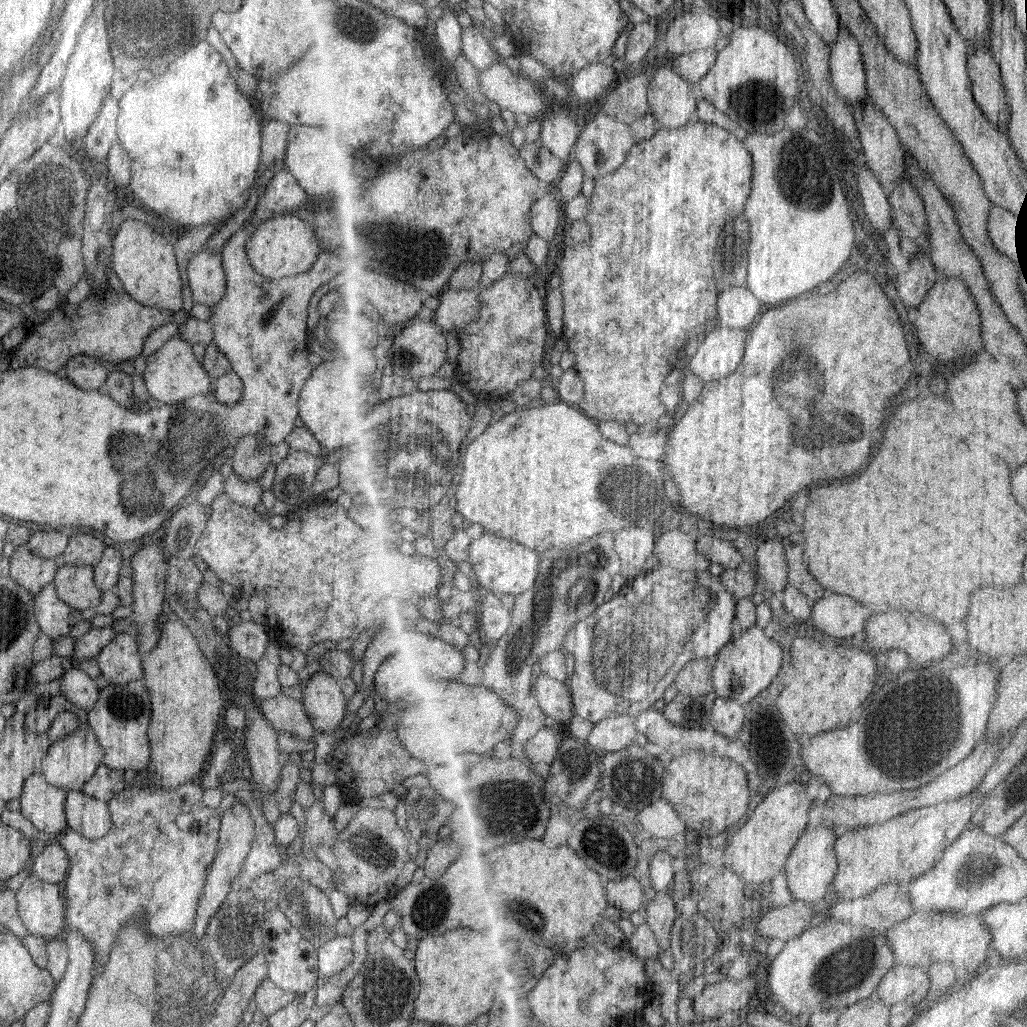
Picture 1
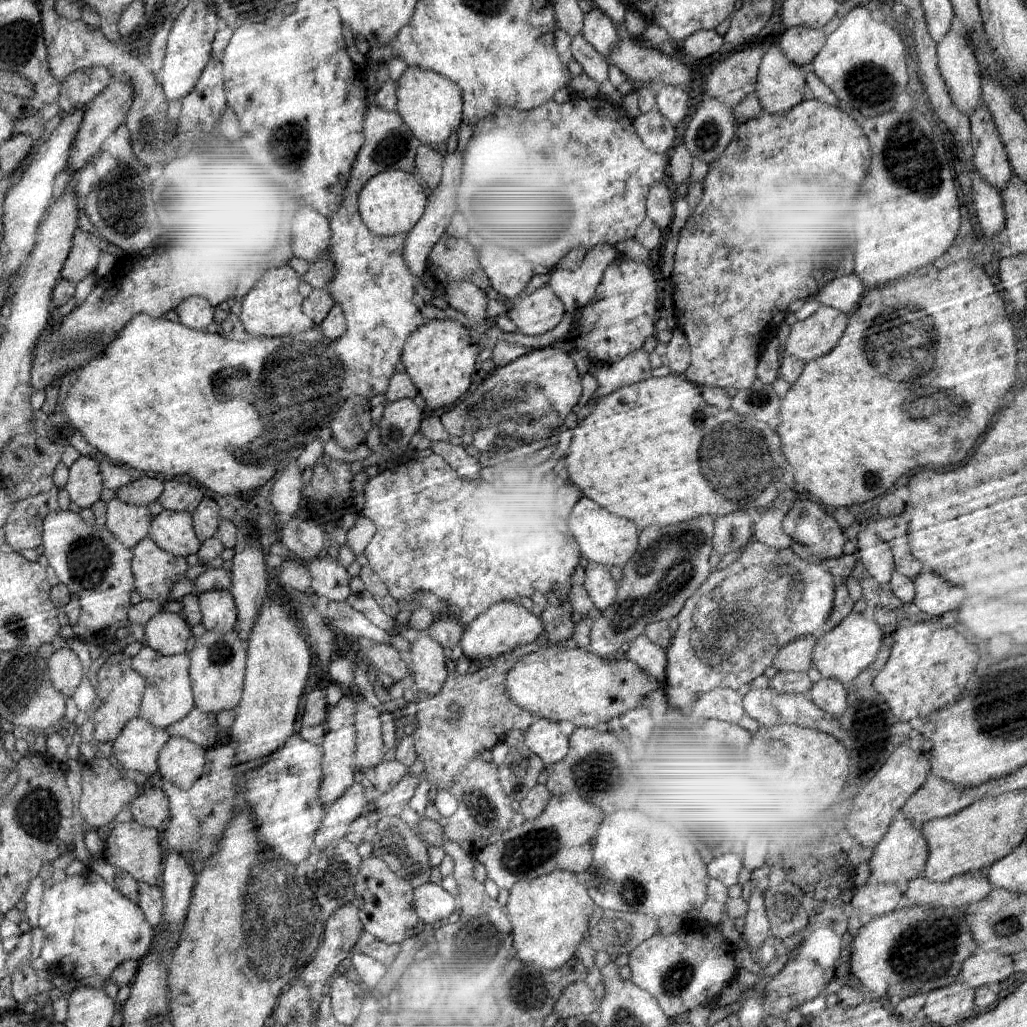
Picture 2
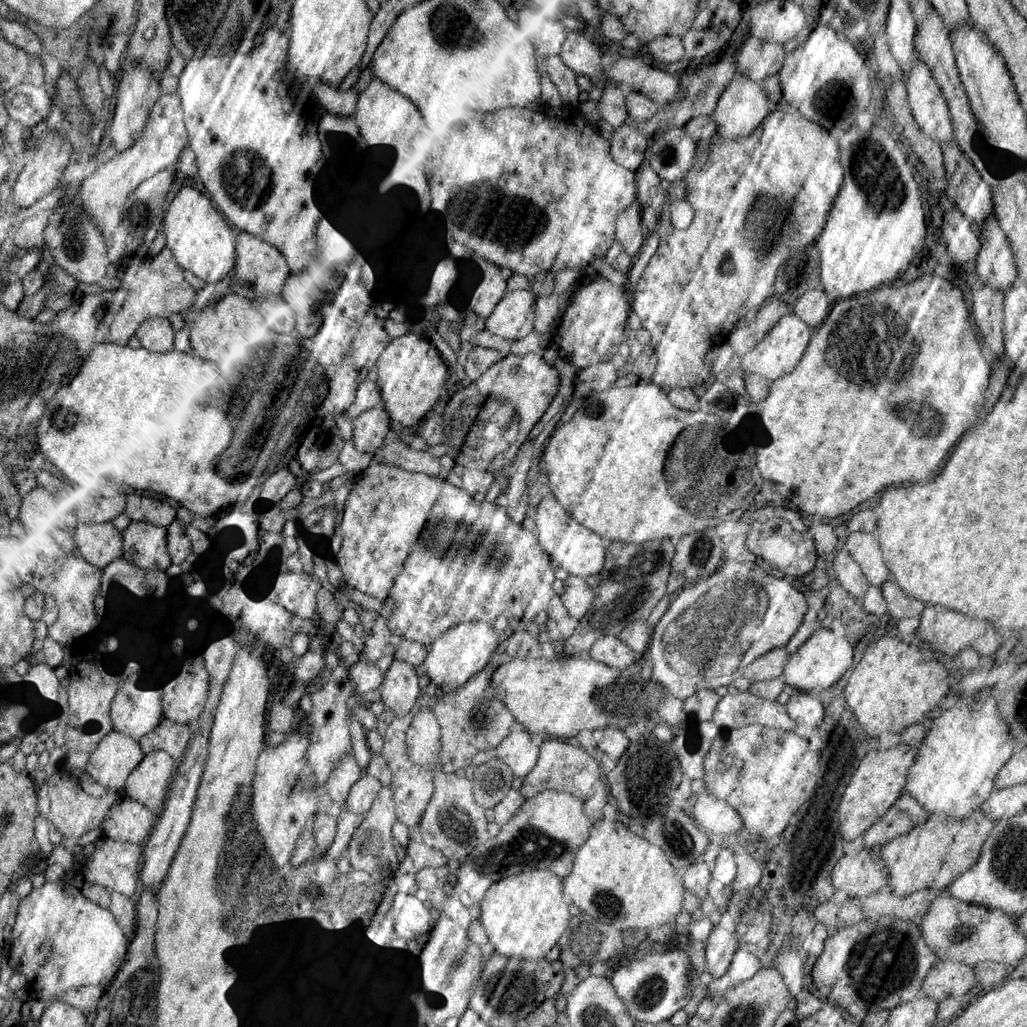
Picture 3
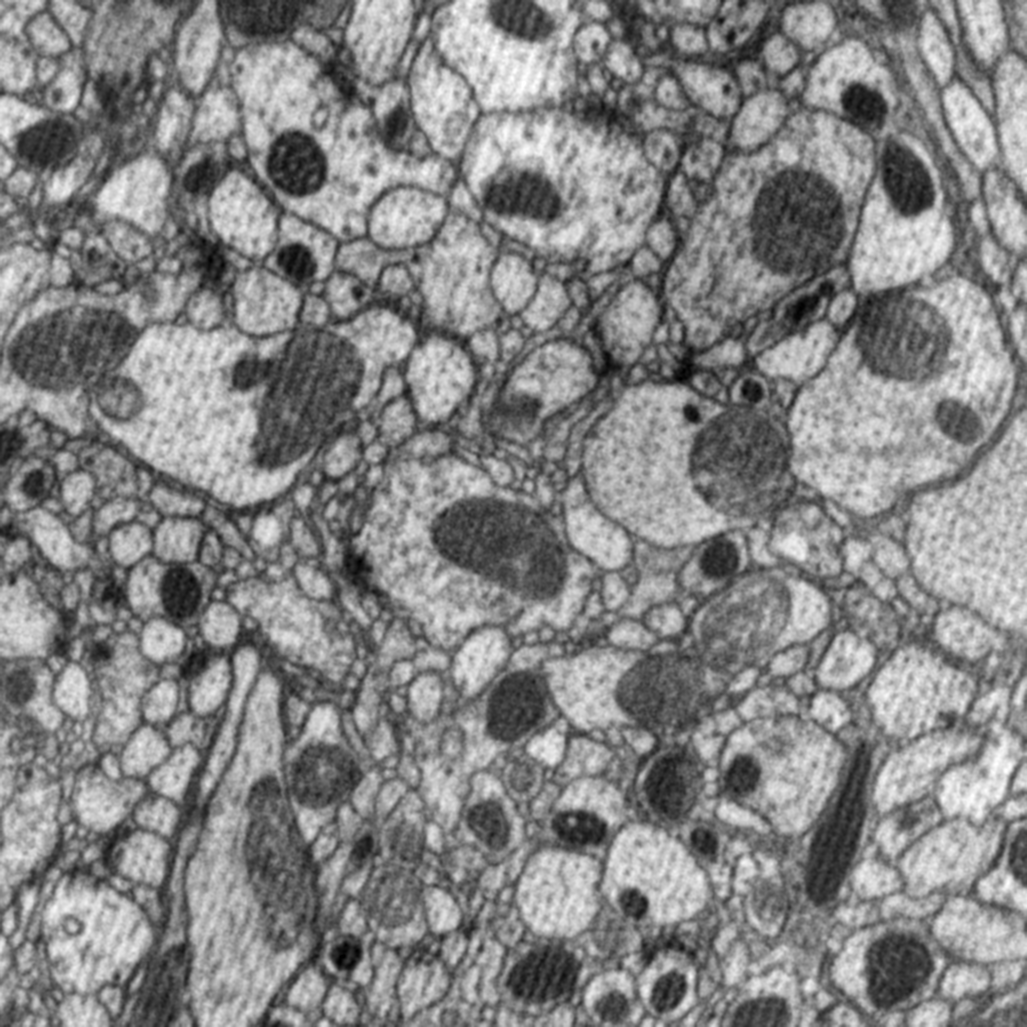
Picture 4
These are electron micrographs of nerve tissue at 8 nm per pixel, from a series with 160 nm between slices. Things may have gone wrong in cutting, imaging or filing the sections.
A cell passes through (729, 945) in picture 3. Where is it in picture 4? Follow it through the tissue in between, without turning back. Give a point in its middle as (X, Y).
(735, 967)

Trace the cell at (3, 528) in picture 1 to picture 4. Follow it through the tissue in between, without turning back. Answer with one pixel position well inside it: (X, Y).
(76, 492)

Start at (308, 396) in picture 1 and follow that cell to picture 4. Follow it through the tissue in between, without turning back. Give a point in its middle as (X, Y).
(441, 373)

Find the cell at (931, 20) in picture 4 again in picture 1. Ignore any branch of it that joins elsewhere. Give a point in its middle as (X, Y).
(822, 14)

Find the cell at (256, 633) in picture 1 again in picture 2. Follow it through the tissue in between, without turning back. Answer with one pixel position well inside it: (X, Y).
(329, 579)

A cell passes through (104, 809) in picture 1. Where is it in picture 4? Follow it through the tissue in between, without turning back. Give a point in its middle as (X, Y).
(173, 781)

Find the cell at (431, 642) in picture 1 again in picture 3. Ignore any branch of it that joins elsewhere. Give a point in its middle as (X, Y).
(466, 648)

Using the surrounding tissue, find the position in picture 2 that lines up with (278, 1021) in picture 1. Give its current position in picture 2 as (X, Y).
(370, 966)

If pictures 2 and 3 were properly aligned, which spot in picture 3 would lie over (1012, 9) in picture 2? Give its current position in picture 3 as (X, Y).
(980, 14)

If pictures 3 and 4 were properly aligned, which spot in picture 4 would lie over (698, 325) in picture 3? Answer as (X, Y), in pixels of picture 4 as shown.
(728, 318)

